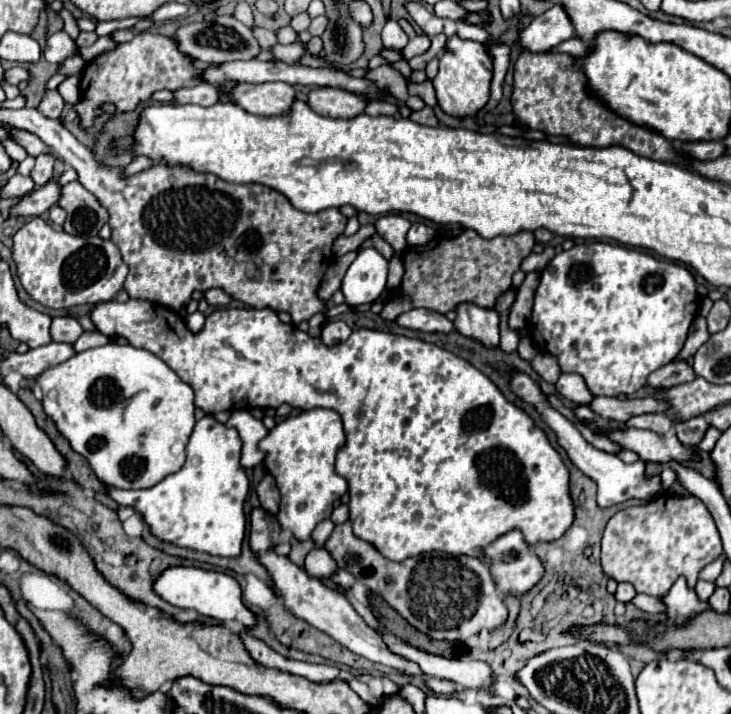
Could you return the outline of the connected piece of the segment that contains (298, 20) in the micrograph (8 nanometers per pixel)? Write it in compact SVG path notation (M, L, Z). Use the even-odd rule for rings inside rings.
M304 11L299 15L293 17L290 25L297 33L300 33L301 31L307 30L310 23L311 18L308 13Z

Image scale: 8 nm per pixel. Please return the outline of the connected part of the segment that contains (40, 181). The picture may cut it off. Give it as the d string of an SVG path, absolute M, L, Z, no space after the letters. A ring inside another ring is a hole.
M43 153L35 159L35 167L31 169L29 177L35 181L35 185L45 185L51 175L53 175L53 163L55 163L55 155L53 153Z

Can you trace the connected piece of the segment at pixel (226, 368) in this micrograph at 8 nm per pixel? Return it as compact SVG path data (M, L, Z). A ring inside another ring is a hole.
M129 299L127 303L119 303L119 301L101 303L91 313L91 319L103 335L125 337L133 347L147 349L159 359L163 359L187 385L191 385L191 389L195 391L195 405L209 415L215 415L221 411L253 409L253 407L277 409L281 403L289 403L291 407L297 407L297 409L323 407L323 409L337 411L343 419L347 443L337 453L335 471L341 477L345 477L349 483L349 495L351 495L349 511L351 511L353 533L357 533L357 537L375 545L377 551L391 561L405 561L409 557L417 557L421 553L431 553L431 551L481 557L483 547L493 543L497 537L501 537L501 533L507 533L509 529L521 529L525 533L525 541L533 545L537 541L559 539L573 523L573 501L569 501L569 471L563 465L559 453L549 443L547 435L531 421L531 417L523 409L509 403L501 395L501 391L479 369L475 369L465 359L433 343L425 343L421 339L411 339L405 335L373 331L373 329L357 329L351 333L351 337L345 343L327 347L319 337L313 339L305 331L297 329L295 325L281 323L273 309L219 309L207 317L205 329L195 335L195 333L189 333L185 321L175 311L165 309L161 305L153 305L151 301L141 301L141 299Z

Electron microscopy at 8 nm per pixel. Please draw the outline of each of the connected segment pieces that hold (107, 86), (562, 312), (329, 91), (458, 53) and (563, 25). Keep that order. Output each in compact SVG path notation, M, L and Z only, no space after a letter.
M143 31L137 33L133 41L121 43L115 51L103 53L85 65L81 79L83 101L75 103L75 109L83 119L83 127L89 127L101 113L99 105L105 101L115 103L117 111L131 111L139 101L147 101L151 93L159 89L175 91L201 83L197 79L199 73L201 71L191 65L191 57L185 57L183 53L177 53L177 49L173 49L173 41L169 41L169 37Z
M601 241L575 245L555 255L543 269L529 317L529 333L539 349L557 357L563 373L579 373L593 395L633 395L655 369L673 361L683 349L689 325L699 309L695 289L693 275L679 263Z
M317 87L309 91L307 105L327 117L355 117L357 113L365 111L365 101L353 97L353 93L341 93L341 89L333 87Z
M457 35L449 37L439 57L439 73L433 79L439 107L453 117L465 117L465 115L475 117L475 113L489 101L491 77L493 77L493 63L481 43L471 39L461 39Z
M553 5L549 11L531 19L531 23L519 31L517 45L521 47L521 51L543 53L571 37L573 25L569 25L569 17L561 13L561 5Z

